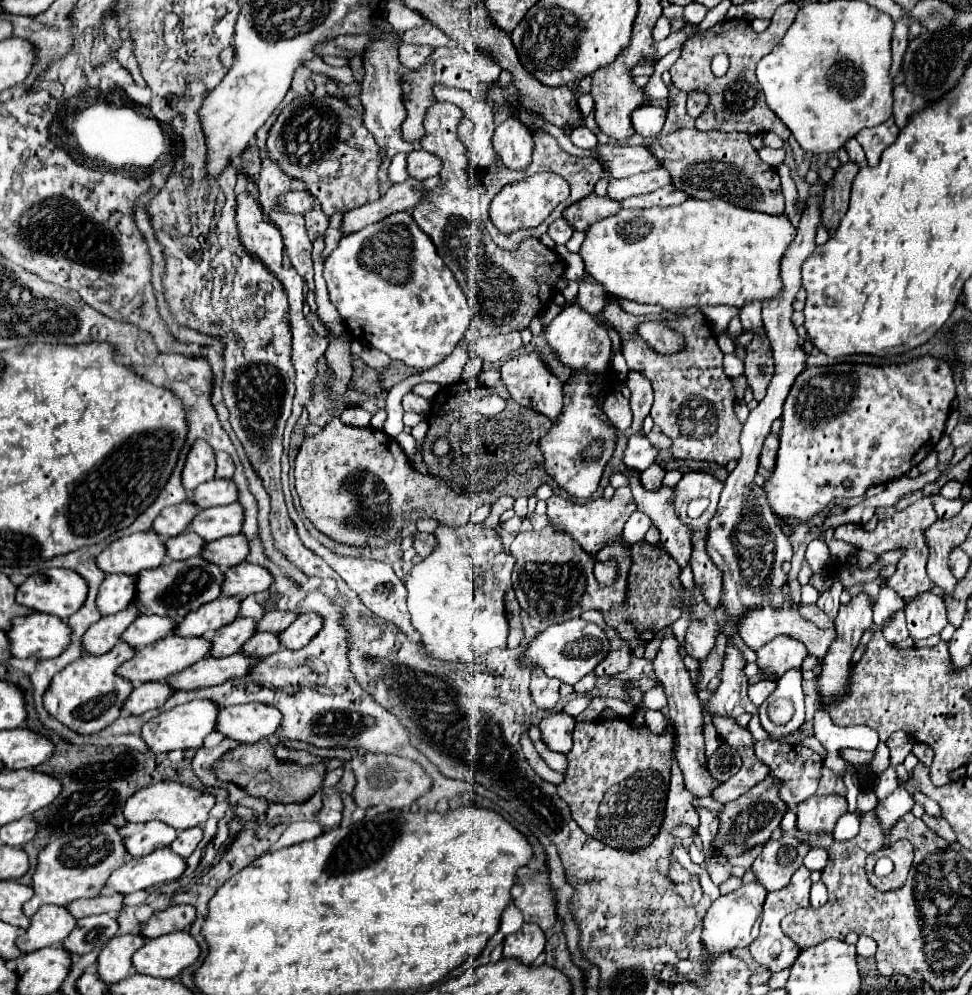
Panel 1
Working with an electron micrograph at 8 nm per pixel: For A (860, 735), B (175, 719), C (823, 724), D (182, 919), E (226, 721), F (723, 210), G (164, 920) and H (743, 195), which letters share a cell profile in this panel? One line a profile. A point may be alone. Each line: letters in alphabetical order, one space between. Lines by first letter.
A C
B
D G
E
F
H

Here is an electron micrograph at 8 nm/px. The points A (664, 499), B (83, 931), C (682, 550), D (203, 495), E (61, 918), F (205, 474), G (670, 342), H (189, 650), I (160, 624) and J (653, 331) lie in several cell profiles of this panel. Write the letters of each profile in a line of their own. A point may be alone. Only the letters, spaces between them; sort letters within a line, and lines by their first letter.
A C
B
D
E
F
G J
H
I

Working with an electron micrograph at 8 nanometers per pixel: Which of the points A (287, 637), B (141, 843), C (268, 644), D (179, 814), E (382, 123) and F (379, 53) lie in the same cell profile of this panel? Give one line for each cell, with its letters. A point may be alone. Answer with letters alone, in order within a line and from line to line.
A
B
C
D
E F

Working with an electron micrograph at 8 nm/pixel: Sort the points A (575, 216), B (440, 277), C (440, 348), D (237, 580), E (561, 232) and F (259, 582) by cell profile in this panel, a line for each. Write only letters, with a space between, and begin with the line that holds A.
A
B C
D F
E

